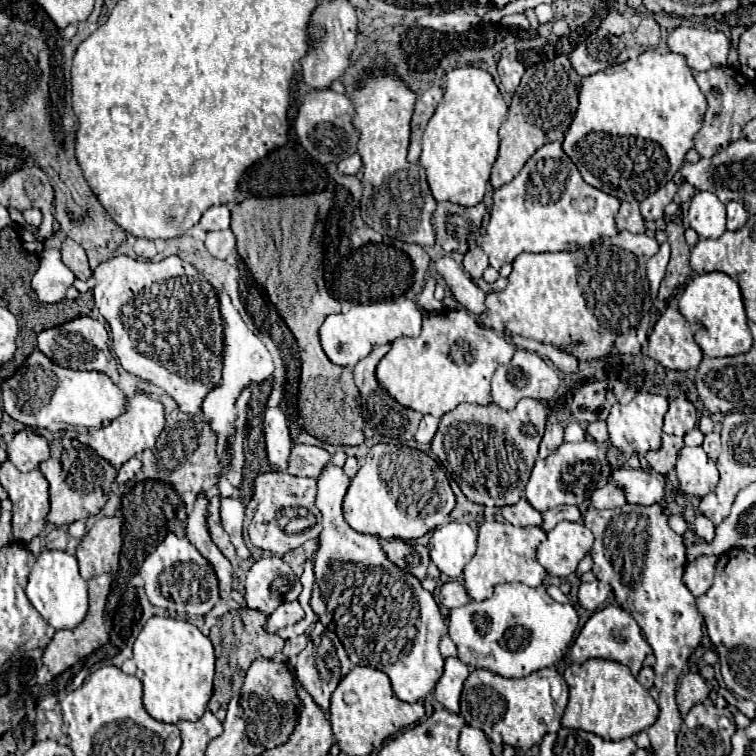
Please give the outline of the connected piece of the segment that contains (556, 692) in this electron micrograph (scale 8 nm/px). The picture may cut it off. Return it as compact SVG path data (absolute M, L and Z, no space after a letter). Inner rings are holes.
M555 667L539 669L521 679L507 679L487 669L475 669L469 673L467 685L463 689L461 715L471 727L485 731L495 745L511 745L515 749L527 751L533 745L539 745L547 733L559 731L567 695L567 683Z

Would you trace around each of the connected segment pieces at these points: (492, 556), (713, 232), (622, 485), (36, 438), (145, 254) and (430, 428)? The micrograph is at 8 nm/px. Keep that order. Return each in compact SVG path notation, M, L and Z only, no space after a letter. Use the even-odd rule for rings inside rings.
M501 521L481 523L477 553L463 571L463 585L467 589L467 595L473 601L483 601L483 599L491 597L493 587L501 585L503 581L539 587L543 583L547 571L539 565L539 561L535 557L535 549L545 537L547 535L539 527L515 527L511 523L501 523Z
M697 191L689 207L689 225L703 239L717 239L725 231L725 205L709 191Z
M613 467L609 479L625 493L627 503L637 505L653 505L663 503L665 499L665 485L651 473L639 469L623 469Z
M23 429L19 433L15 433L15 437L9 441L7 445L7 455L9 455L9 461L19 469L19 471L33 471L39 467L41 461L47 461L49 459L49 441L35 429Z
M137 239L137 243L135 243L135 253L137 253L139 257L143 257L143 259L153 259L153 257L157 255L157 249L155 249L153 241L149 241L149 239Z
M423 415L415 439L417 439L419 443L429 443L429 441L435 437L435 433L437 433L437 425L439 425L439 419L435 419L435 417L431 417L431 415Z

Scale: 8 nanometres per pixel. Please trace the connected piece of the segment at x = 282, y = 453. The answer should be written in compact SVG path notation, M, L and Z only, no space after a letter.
M271 407L265 411L265 443L271 467L283 471L287 467L287 457L291 451L291 437L287 417L279 407Z

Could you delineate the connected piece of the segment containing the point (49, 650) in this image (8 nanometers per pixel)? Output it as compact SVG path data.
M111 575L93 577L89 581L89 611L87 611L87 617L73 631L57 631L55 637L49 641L49 645L45 647L43 663L47 665L47 669L53 675L63 673L71 665L75 665L79 659L91 655L95 649L103 647L109 641L109 635L105 631L105 623L103 623L103 611L105 611L105 601L107 601L107 595L109 595L109 587L111 587Z

